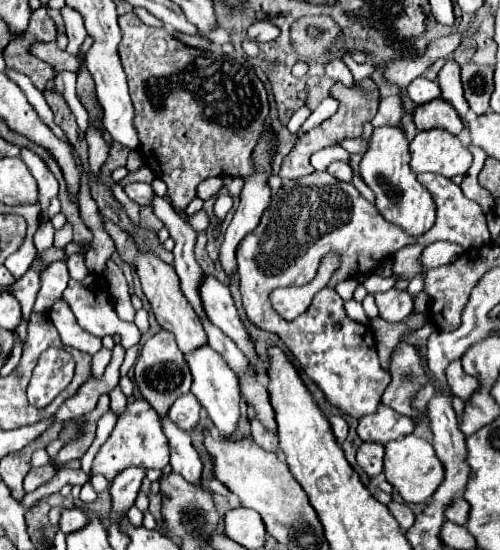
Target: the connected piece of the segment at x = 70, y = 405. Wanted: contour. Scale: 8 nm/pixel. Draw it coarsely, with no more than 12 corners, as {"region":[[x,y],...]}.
{"region":[[117,344],[101,380],[91,378],[55,412],[55,422],[91,412],[119,384],[125,348]]}

